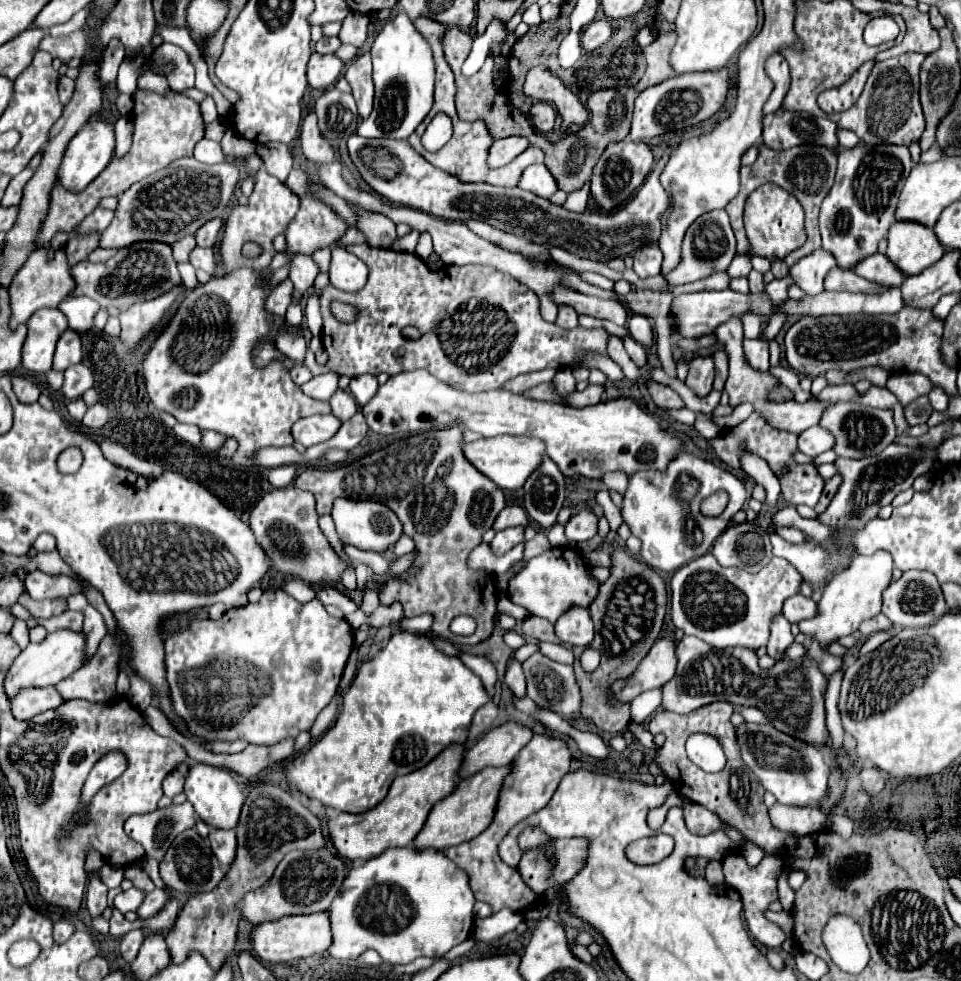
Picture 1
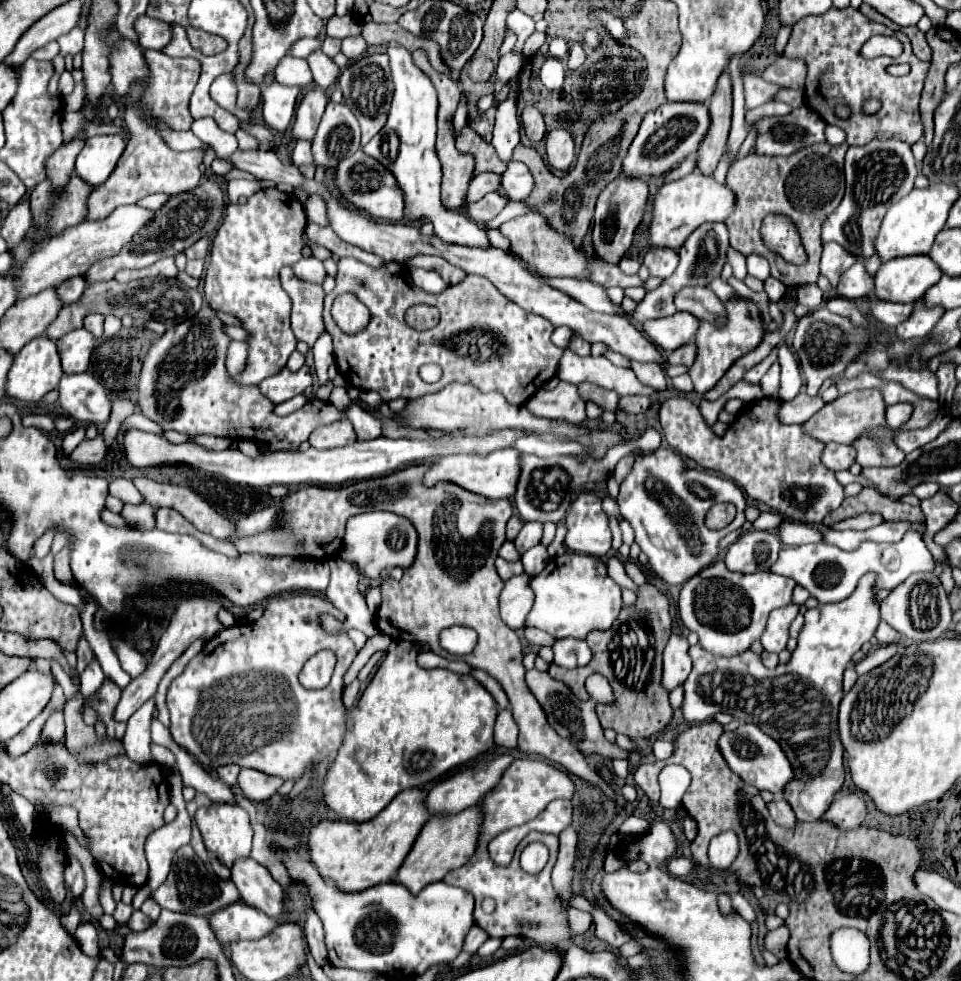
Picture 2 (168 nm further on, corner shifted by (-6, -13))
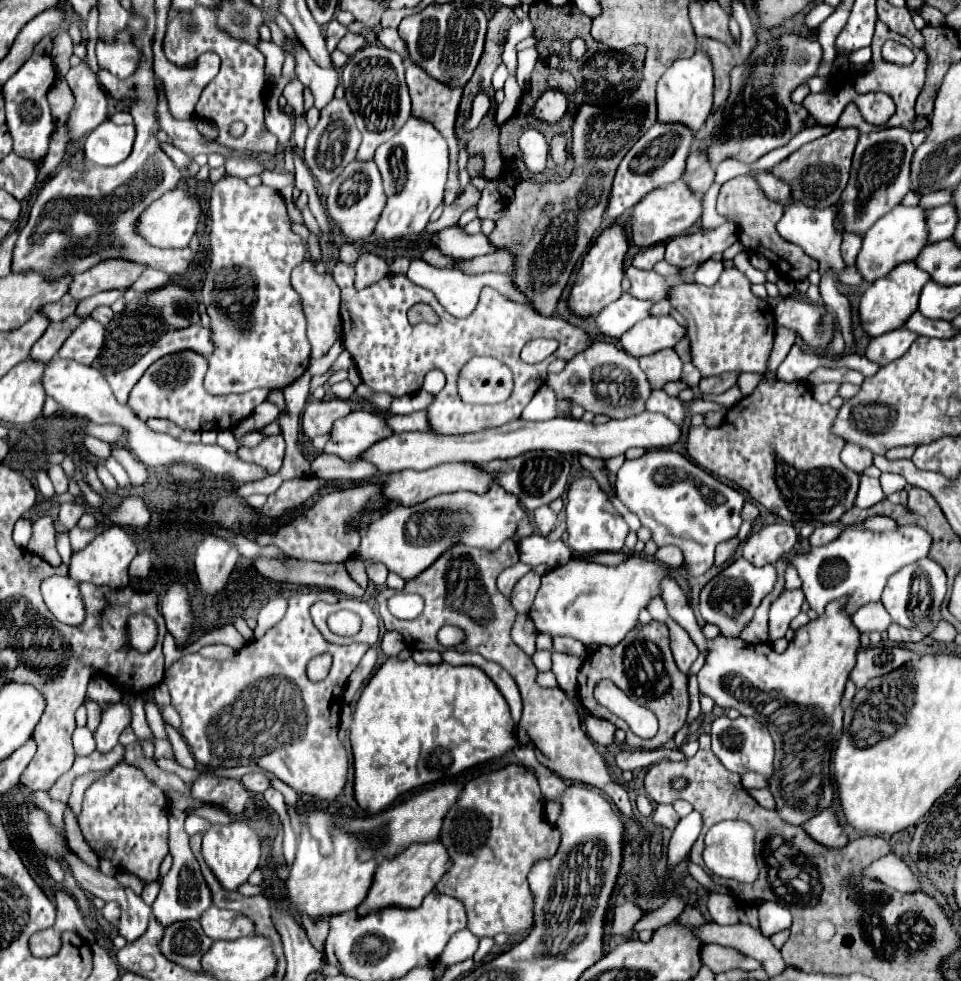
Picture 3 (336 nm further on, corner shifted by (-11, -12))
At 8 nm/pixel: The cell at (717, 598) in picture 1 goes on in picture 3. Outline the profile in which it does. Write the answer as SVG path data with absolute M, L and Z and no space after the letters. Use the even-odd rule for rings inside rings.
M738 558L702 588L702 592L700 592L700 616L708 624L718 626L720 636L736 638L750 624L754 610L760 606L762 598L774 590L776 580L778 580L778 572L776 572L774 564L766 564L762 568L756 568L748 560Z

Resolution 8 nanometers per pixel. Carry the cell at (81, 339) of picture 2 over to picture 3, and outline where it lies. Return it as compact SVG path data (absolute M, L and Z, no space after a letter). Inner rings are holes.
M86 318L62 344L58 356L70 358L80 364L92 364L94 358L100 354L104 344L104 326L96 324L96 320Z

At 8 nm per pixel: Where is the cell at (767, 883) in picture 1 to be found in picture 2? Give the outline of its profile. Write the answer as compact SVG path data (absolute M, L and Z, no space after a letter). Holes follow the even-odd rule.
M673 857L667 861L667 871L673 873L675 877L687 877L689 873L695 871L695 865L685 857Z

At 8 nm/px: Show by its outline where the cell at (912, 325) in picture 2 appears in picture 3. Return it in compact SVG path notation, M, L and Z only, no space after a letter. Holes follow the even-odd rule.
M900 328L900 330L892 330L890 334L882 334L878 338L874 338L868 348L866 348L866 356L878 364L888 364L896 358L900 358L916 340L918 336Z

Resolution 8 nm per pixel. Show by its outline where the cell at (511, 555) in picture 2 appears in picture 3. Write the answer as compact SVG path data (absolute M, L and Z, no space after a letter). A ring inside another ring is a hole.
M532 534L528 538L522 538L518 542L518 552L520 552L520 562L538 566L538 564L548 564L552 568L566 564L572 558L572 550L564 542L546 542L546 538Z

